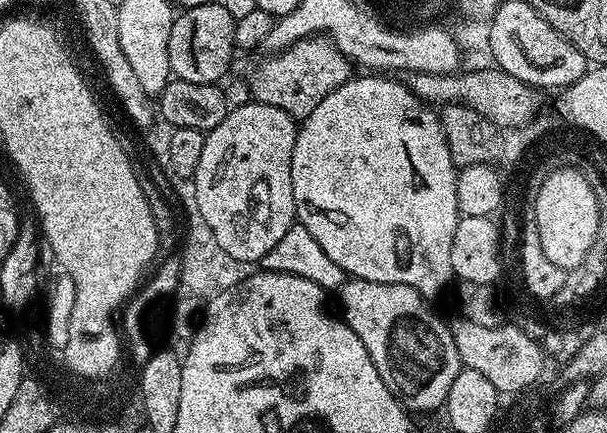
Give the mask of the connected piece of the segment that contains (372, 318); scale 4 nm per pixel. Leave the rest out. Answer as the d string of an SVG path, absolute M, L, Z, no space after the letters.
M347 279L339 290L340 316L359 335L375 371L406 410L444 406L455 375L463 368L449 325L429 310L430 302L406 285Z

